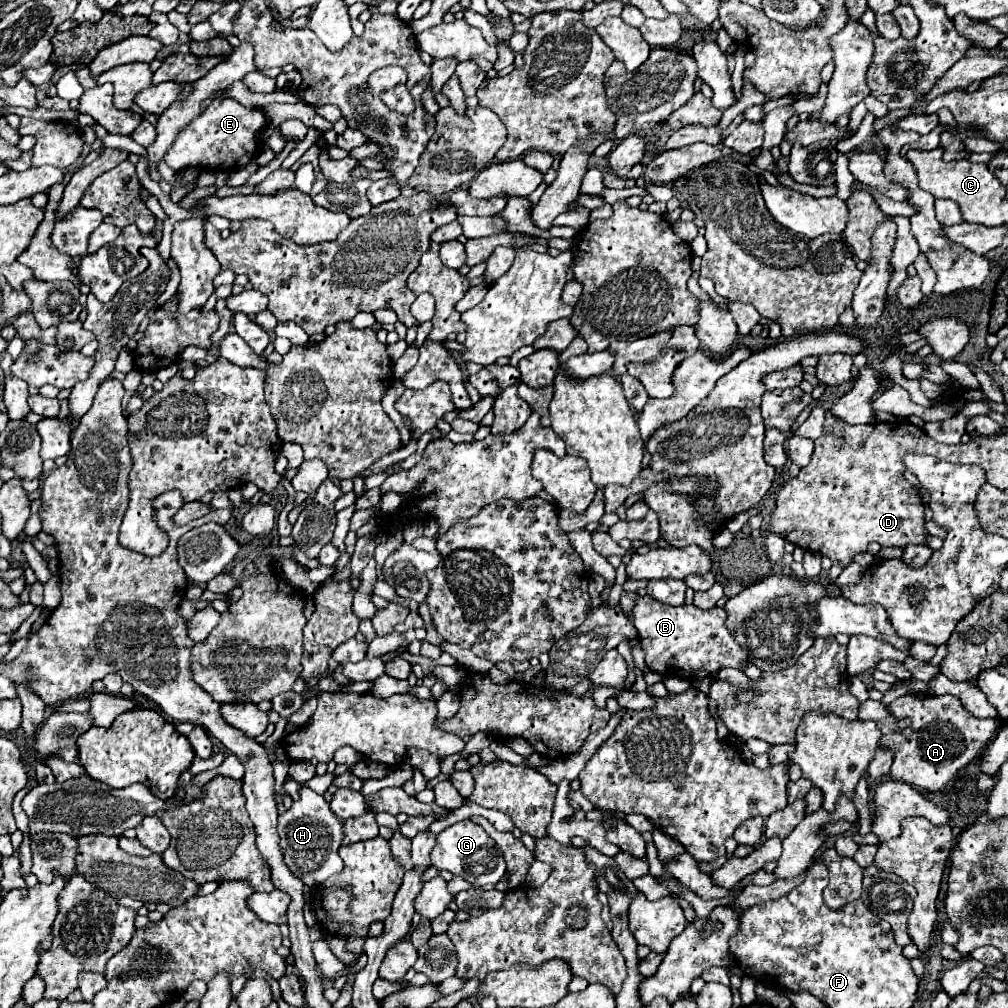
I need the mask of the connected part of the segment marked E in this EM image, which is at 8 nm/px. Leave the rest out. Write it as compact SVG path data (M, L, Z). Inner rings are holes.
M214 99L202 115L190 121L184 131L176 137L172 149L166 153L164 161L174 171L184 167L206 167L206 169L222 169L236 171L236 167L248 165L256 151L260 149L260 131L266 127L266 115L262 109L248 109L234 99Z

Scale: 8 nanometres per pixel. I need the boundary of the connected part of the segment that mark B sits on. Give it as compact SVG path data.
M644 595L638 597L630 621L638 629L638 639L646 653L646 665L662 677L696 681L710 677L724 667L744 669L748 665L744 649L734 641L730 629L726 627L726 611L722 607L712 607L708 611L702 611L696 605L672 607Z

